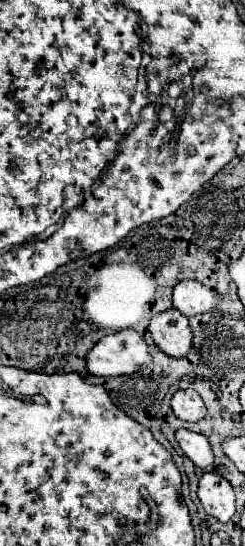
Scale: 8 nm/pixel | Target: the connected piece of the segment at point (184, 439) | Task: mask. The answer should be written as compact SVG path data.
M180 428L180 430L176 432L176 440L178 440L182 452L184 452L198 468L208 468L208 466L212 466L214 454L212 454L212 448L210 448L206 436L196 434L196 432L192 432L192 430L186 430L186 428Z

